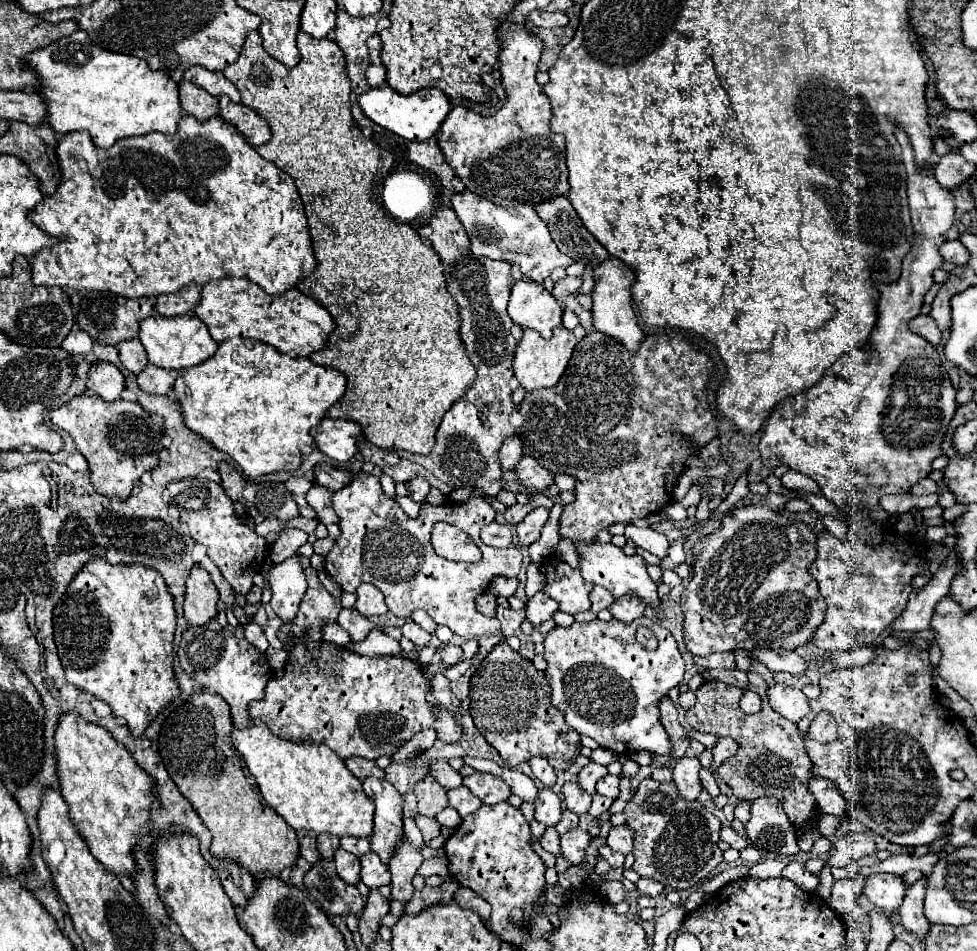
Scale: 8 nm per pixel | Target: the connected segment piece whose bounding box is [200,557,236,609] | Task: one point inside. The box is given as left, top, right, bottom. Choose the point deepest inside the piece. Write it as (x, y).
(226, 594)

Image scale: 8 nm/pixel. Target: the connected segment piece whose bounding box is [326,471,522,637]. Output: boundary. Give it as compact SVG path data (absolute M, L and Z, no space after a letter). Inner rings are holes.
M358 471L346 487L332 495L332 507L340 517L338 525L342 535L326 555L326 571L344 591L354 593L360 583L372 583L384 593L388 609L398 617L408 619L414 609L422 609L434 623L450 627L454 635L502 635L500 621L478 613L474 599L488 589L496 575L516 577L522 567L522 551L516 545L494 549L482 542L480 529L496 517L496 511L482 497L440 507L424 503L420 517L410 519L400 505L382 491L376 477ZM438 521L455 525L467 533L480 548L482 559L474 565L440 559L430 543L430 531Z

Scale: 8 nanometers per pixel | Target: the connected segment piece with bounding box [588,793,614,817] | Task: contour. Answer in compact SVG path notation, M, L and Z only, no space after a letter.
M594 795L594 801L592 801L592 807L590 807L590 815L592 817L600 817L604 811L608 811L610 809L610 805L612 805L614 801L612 799L608 799L608 797L604 797L604 795Z

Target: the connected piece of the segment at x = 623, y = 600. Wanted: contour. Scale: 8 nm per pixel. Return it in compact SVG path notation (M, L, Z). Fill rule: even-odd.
M622 595L620 599L614 601L614 605L610 607L612 615L616 619L620 619L622 623L632 623L634 619L644 615L644 603L640 603L640 599L636 599L634 595Z

